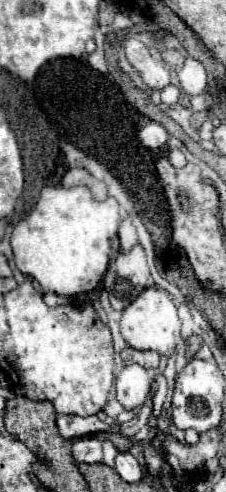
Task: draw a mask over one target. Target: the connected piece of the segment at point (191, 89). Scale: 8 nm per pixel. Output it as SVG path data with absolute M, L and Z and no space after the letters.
M187 58L183 68L179 70L179 84L185 94L189 96L199 96L207 88L207 74L201 62L195 58Z

